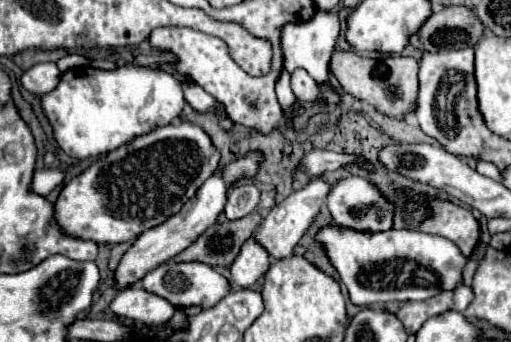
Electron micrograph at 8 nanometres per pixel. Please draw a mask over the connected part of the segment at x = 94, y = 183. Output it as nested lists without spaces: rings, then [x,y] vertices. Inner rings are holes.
[[[179,120],[175,124],[161,126],[145,136],[139,136],[125,146],[109,152],[105,158],[93,162],[85,172],[71,178],[69,184],[59,194],[55,202],[55,220],[61,224],[61,230],[69,236],[105,242],[105,244],[119,244],[137,238],[141,232],[163,224],[167,218],[177,214],[181,206],[195,196],[201,184],[217,170],[219,154],[213,146],[209,134],[201,130],[195,122]]]

